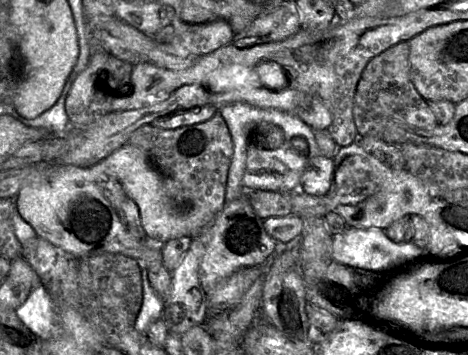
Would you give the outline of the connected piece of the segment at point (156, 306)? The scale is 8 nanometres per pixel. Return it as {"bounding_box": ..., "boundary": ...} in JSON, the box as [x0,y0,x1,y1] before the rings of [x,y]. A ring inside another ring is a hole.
{"bounding_box":[135,263,164,335],"boundary":[[[140,263],[142,279],[142,304],[135,322],[137,332],[146,335],[150,325],[161,319],[164,308],[163,299],[151,285],[148,270],[144,263]]]}

